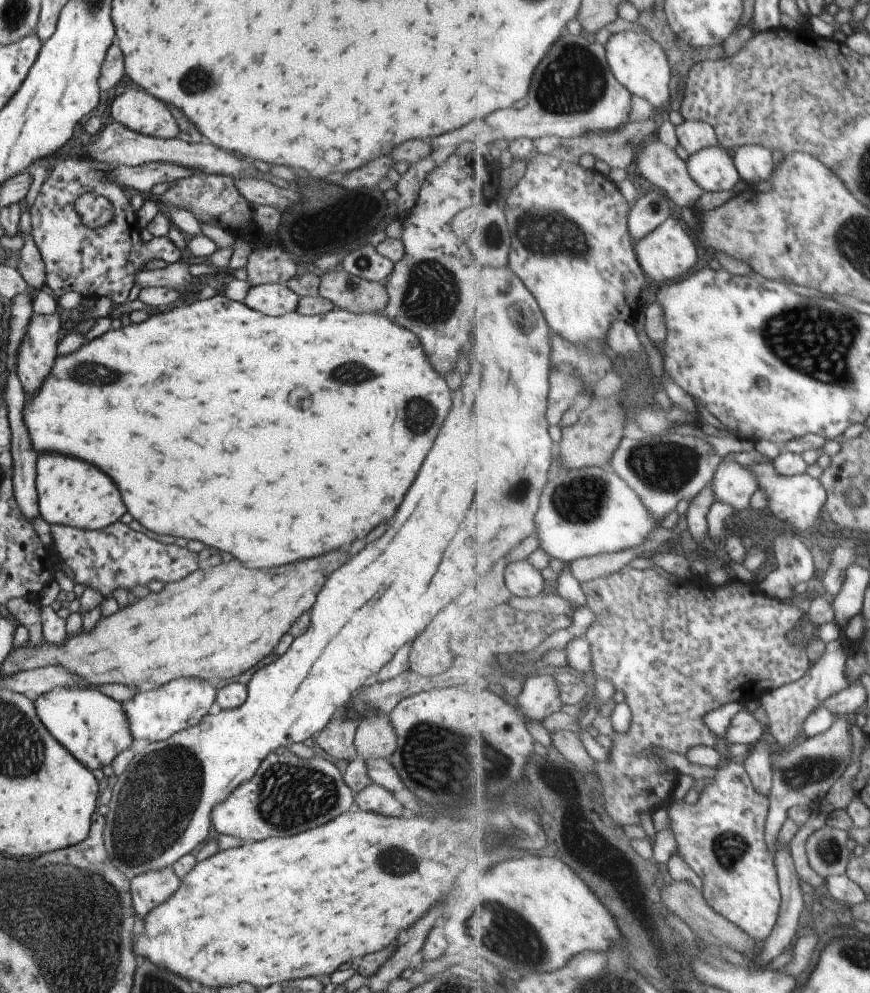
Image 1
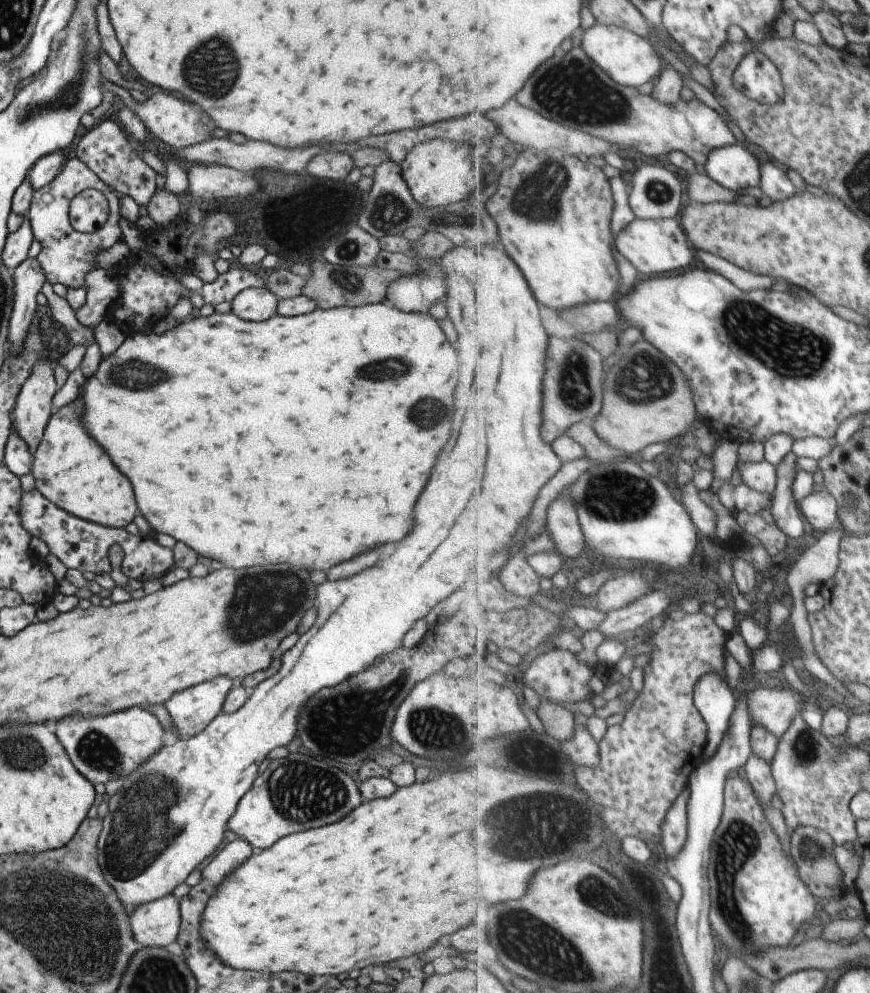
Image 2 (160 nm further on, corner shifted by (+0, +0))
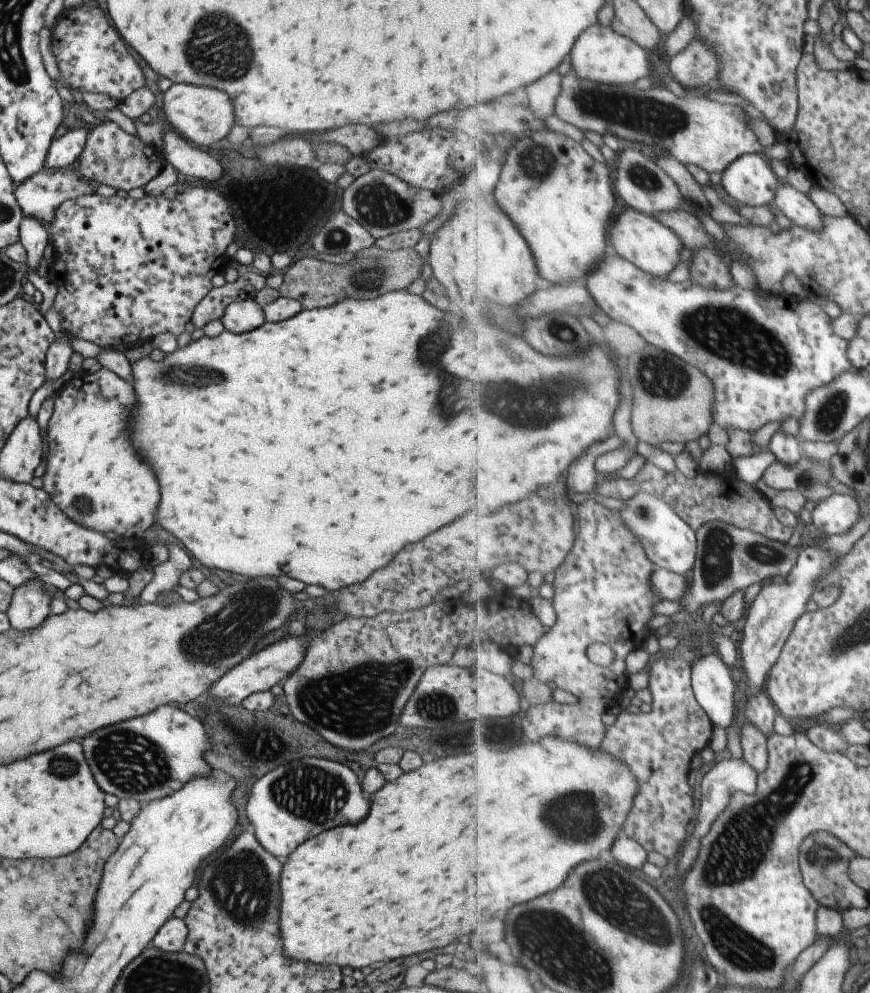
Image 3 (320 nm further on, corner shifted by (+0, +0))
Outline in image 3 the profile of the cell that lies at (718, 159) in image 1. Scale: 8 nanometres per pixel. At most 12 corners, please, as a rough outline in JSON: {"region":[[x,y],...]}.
{"region":[[759,153],[721,173],[740,204],[776,200],[782,181]]}

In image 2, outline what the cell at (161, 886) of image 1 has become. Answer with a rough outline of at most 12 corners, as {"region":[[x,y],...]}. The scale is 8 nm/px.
{"region":[[173,895],[129,914],[131,934],[144,947],[167,947],[180,927]]}

